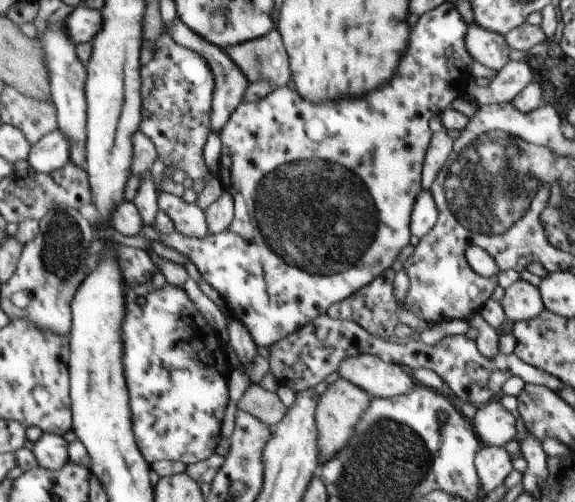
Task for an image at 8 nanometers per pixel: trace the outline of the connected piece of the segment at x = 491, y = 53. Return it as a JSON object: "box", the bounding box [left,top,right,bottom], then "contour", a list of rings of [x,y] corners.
{"box":[464,23,509,70],"contour":[[[475,23],[468,24],[464,43],[468,54],[489,69],[500,70],[509,59],[509,49],[503,37]]]}

